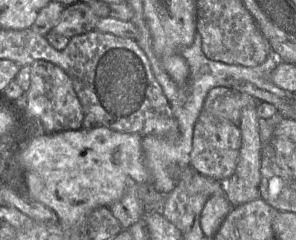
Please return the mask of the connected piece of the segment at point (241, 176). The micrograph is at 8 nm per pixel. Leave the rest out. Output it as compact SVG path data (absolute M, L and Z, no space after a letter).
M247 106L241 112L238 127L242 145L234 174L220 181L228 200L234 207L261 197L261 152L257 106Z

